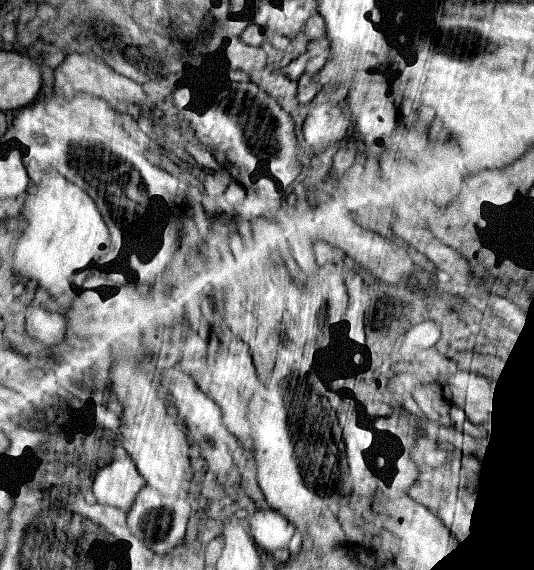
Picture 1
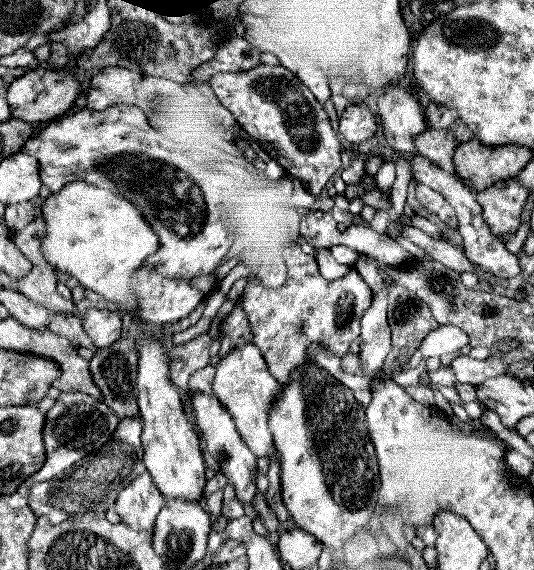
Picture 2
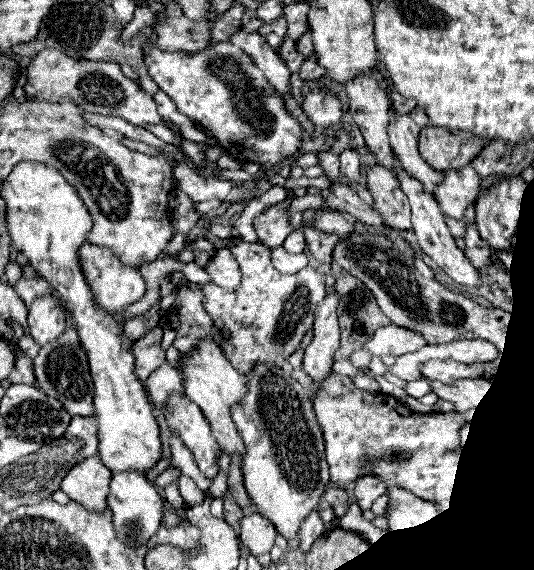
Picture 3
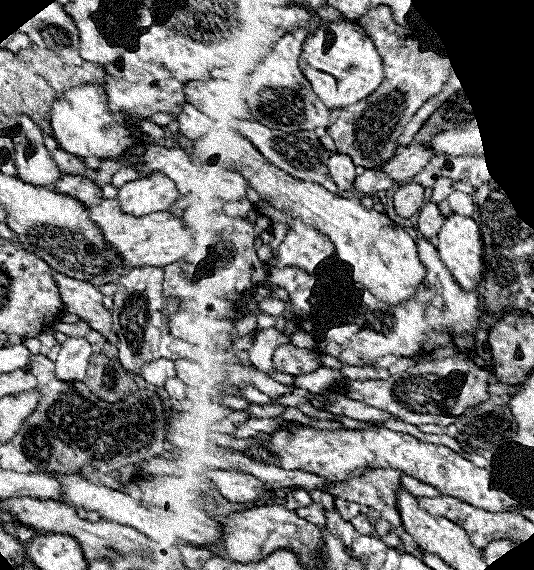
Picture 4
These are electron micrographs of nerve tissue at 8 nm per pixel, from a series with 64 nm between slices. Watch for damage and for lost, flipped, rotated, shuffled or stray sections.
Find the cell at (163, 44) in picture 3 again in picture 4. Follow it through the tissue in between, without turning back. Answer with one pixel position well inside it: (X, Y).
(377, 488)

